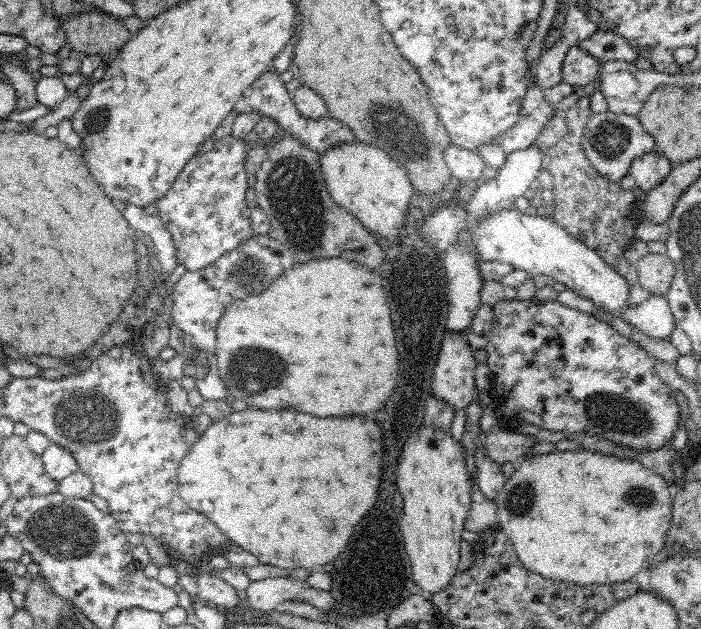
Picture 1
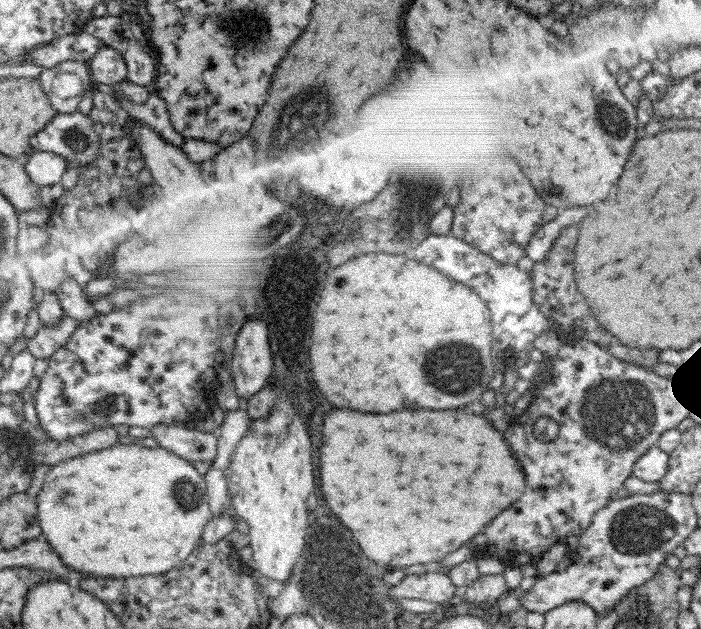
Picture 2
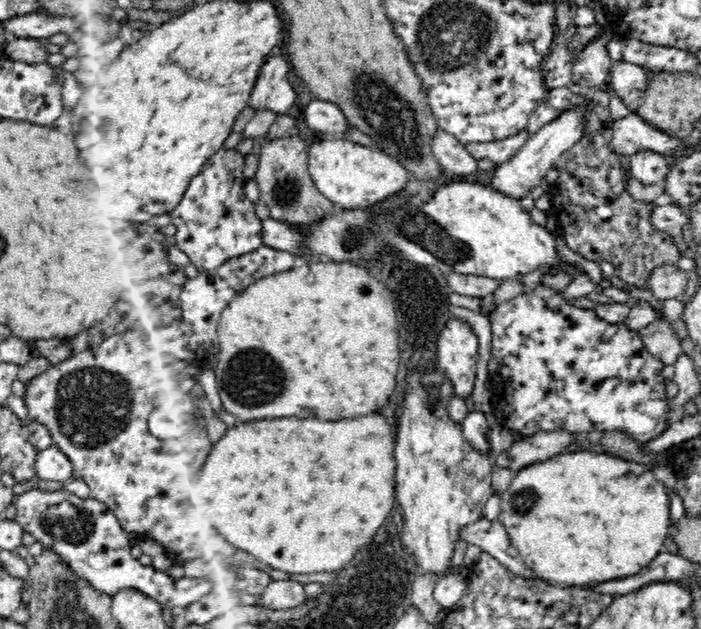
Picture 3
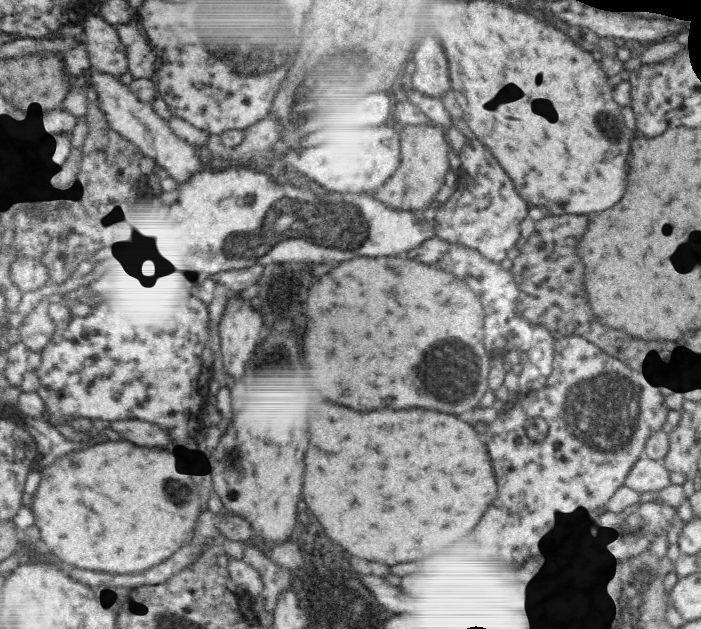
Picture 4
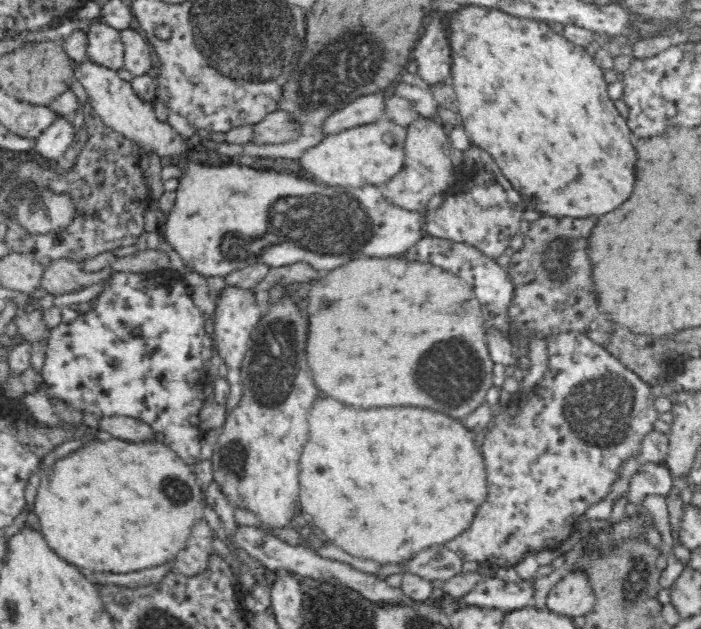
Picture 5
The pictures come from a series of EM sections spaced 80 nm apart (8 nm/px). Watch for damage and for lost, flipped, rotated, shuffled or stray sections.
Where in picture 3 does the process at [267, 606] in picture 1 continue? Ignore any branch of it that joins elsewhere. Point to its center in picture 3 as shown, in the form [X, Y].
[287, 594]

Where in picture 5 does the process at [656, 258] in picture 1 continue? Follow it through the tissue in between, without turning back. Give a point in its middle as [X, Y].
[21, 273]

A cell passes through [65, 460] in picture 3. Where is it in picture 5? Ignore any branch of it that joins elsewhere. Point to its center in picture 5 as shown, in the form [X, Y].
[655, 480]

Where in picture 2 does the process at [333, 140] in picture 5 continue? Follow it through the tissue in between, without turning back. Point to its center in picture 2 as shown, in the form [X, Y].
[351, 172]

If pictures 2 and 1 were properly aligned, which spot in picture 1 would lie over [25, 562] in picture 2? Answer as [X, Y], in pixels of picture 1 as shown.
[683, 564]

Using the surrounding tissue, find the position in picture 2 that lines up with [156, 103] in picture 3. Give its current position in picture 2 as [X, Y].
[552, 91]

